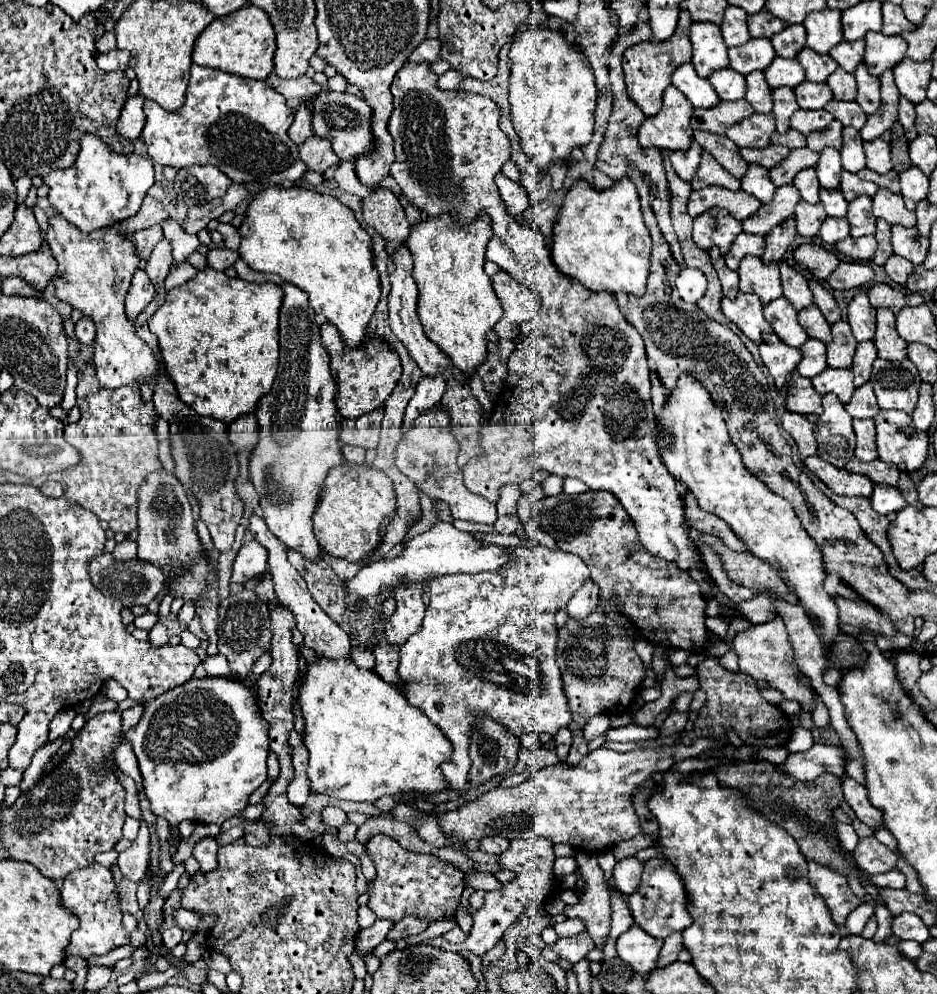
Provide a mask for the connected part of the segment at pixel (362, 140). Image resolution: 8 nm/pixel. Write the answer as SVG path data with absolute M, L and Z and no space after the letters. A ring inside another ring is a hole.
M322 92L312 100L314 106L314 134L332 142L332 150L340 160L356 160L376 152L376 138L372 134L372 112L366 100L352 94Z

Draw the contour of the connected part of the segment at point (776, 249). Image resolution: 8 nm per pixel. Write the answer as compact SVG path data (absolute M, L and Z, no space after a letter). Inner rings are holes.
M790 216L784 224L776 226L772 232L766 234L766 252L762 254L762 260L766 264L780 262L786 250L790 248L794 236L796 236L796 222L794 222L794 216Z

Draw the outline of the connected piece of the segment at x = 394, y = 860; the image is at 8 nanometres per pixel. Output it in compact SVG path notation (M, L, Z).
M384 834L370 838L366 848L368 848L368 856L376 864L376 872L378 872L378 878L374 882L370 882L368 890L366 890L370 894L368 906L374 910L374 914L378 918L388 918L392 922L398 922L410 914L428 918L432 922L452 918L454 910L458 908L458 900L460 900L462 888L464 888L464 884L462 884L464 874L456 866L452 866L436 856L408 852L396 840L392 840Z

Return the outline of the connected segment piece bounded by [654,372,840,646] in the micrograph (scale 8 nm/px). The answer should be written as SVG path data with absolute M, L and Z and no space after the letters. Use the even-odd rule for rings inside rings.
M682 372L674 386L674 392L666 398L662 412L656 416L654 436L658 454L668 472L678 478L698 500L700 508L720 516L734 534L746 542L754 556L766 560L770 566L782 572L786 586L800 598L800 604L810 616L818 616L818 628L822 632L824 646L840 634L838 608L822 588L826 572L822 552L816 542L806 534L792 504L786 498L776 496L766 484L744 466L740 452L732 444L722 410L712 404L710 392L690 376Z

